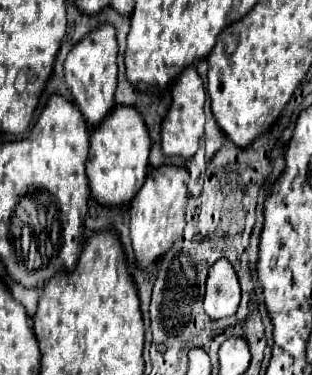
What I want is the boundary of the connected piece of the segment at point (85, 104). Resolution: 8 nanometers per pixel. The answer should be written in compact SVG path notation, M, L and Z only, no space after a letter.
M109 23L99 25L91 33L87 33L67 55L65 59L65 83L73 95L77 107L85 115L89 125L101 123L101 119L113 109L113 93L117 87L117 39L115 27Z

